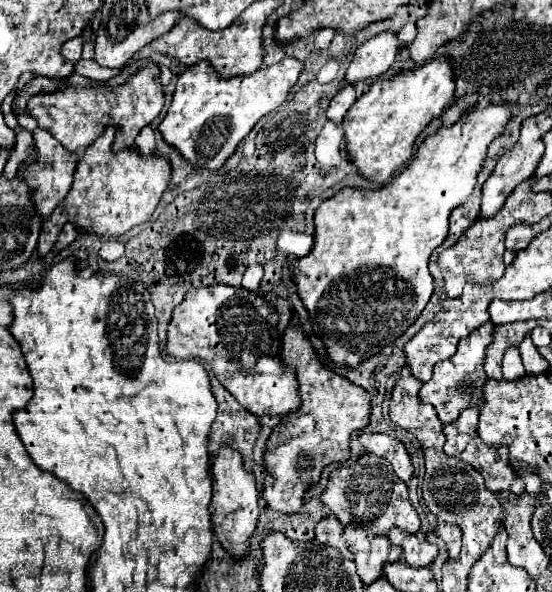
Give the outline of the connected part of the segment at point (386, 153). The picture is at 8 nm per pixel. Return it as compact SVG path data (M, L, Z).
M447 55L419 69L401 71L387 81L375 81L369 91L351 105L343 119L347 151L359 173L369 181L385 183L411 157L413 143L427 123L453 103L453 93L455 79Z

